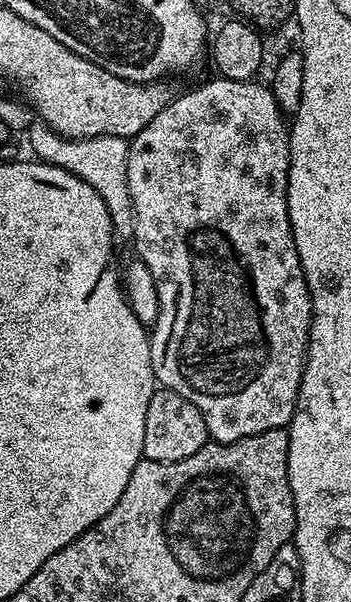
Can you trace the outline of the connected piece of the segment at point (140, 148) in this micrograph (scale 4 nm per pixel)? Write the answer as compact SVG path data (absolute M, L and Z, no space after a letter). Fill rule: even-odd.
M215 77L209 83L204 83L201 87L196 87L193 91L188 91L185 95L177 94L172 102L146 125L136 135L133 135L128 144L129 161L127 162L127 176L129 177L130 198L133 201L133 217L135 222L130 227L130 232L136 238L135 254L154 273L154 281L158 289L158 321L156 326L150 331L150 357L152 358L152 368L156 374L156 382L160 387L170 389L174 393L182 393L186 401L191 401L193 405L198 405L198 413L206 421L209 440L213 443L229 443L238 441L242 437L254 437L258 433L266 433L266 429L287 428L292 421L292 414L296 412L296 402L298 401L298 389L302 385L302 373L304 372L304 356L308 354L308 334L312 324L312 298L306 285L306 277L302 273L302 265L298 257L298 249L294 245L292 236L292 226L288 216L288 132L289 124L286 122L285 112L281 111L278 101L274 101L271 86L260 81L249 81L247 79L225 79Z

